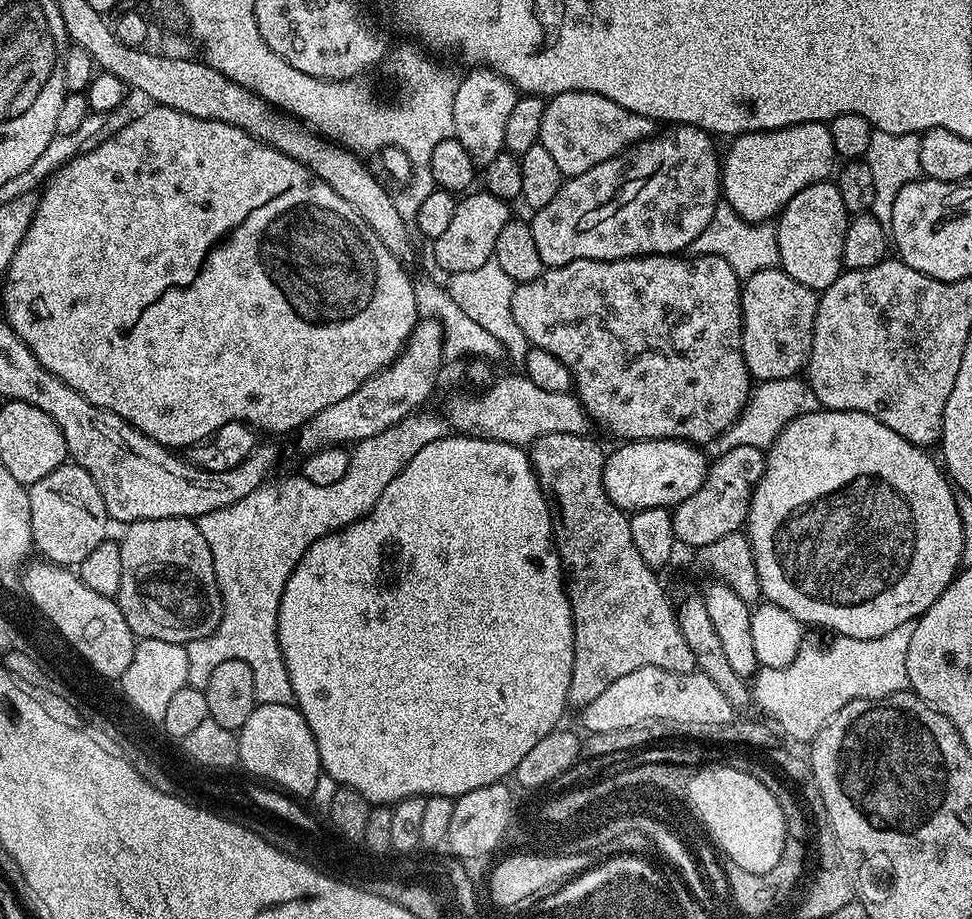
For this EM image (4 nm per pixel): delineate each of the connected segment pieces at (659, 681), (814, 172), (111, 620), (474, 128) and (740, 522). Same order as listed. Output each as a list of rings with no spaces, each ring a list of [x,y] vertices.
[[[642,666],[631,674],[617,678],[594,702],[579,709],[580,724],[585,733],[605,733],[606,730],[625,729],[645,718],[668,718],[683,722],[730,723],[734,719],[726,695],[699,670],[678,674],[658,666]]]
[[[806,122],[769,132],[748,132],[729,144],[728,153],[722,156],[722,196],[743,220],[752,224],[779,217],[798,190],[827,181],[833,175],[832,163],[838,160],[827,123]]]
[[[51,562],[39,563],[29,563],[23,569],[25,572],[22,592],[32,600],[33,609],[39,610],[39,613],[41,610],[45,621],[54,620],[59,624],[63,632],[71,637],[72,642],[84,652],[84,655],[88,656],[89,660],[92,660],[92,664],[96,665],[100,672],[108,673],[110,676],[123,676],[126,666],[130,666],[130,658],[134,658],[138,637],[130,630],[130,626],[126,626],[126,618],[122,618],[119,604],[111,596],[94,594],[94,590],[90,590],[90,586],[82,583],[75,571],[65,570],[61,565]]]
[[[476,66],[468,70],[465,76],[459,77],[454,94],[454,139],[462,142],[466,154],[470,154],[470,158],[478,166],[490,163],[494,158],[498,158],[500,152],[505,151],[506,122],[510,122],[510,114],[514,110],[514,102],[517,98],[518,89],[506,77],[499,76],[491,68]]]
[[[734,446],[733,449],[720,452],[717,457],[717,460],[709,463],[702,486],[698,486],[690,498],[671,509],[674,534],[683,547],[685,544],[693,550],[705,548],[710,546],[710,542],[718,542],[718,538],[726,538],[726,534],[741,531],[748,523],[752,495],[764,473],[765,449]]]

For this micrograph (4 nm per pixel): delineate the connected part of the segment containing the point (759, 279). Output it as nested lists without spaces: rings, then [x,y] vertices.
[[[779,266],[758,270],[741,283],[742,354],[753,381],[799,377],[807,369],[817,299],[817,289],[794,282]]]

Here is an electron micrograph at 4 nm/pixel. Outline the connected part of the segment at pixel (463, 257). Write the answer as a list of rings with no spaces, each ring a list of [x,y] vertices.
[[[483,190],[469,191],[457,203],[450,227],[431,245],[432,256],[444,274],[478,270],[478,266],[493,259],[492,251],[498,242],[498,234],[502,234],[502,226],[506,226],[510,219],[508,208],[509,201]]]

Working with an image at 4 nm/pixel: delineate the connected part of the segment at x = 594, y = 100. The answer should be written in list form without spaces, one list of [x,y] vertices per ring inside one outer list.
[[[563,92],[545,103],[538,142],[553,156],[561,177],[567,178],[586,174],[590,166],[598,166],[598,162],[606,162],[638,141],[647,140],[657,128],[657,121],[634,114],[634,110],[626,110],[602,94]]]

